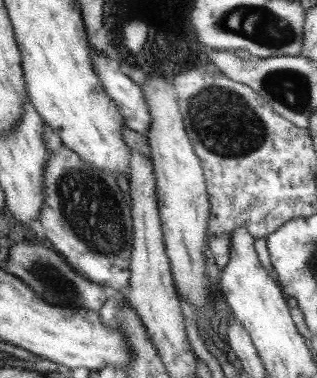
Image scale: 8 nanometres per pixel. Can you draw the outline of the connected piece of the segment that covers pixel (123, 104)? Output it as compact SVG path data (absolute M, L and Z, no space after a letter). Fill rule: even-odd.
M89 47L91 68L99 78L107 98L117 104L117 110L124 120L124 128L147 134L150 125L147 104L143 100L143 90L135 84L122 68L121 62L110 59L106 54L97 53Z

